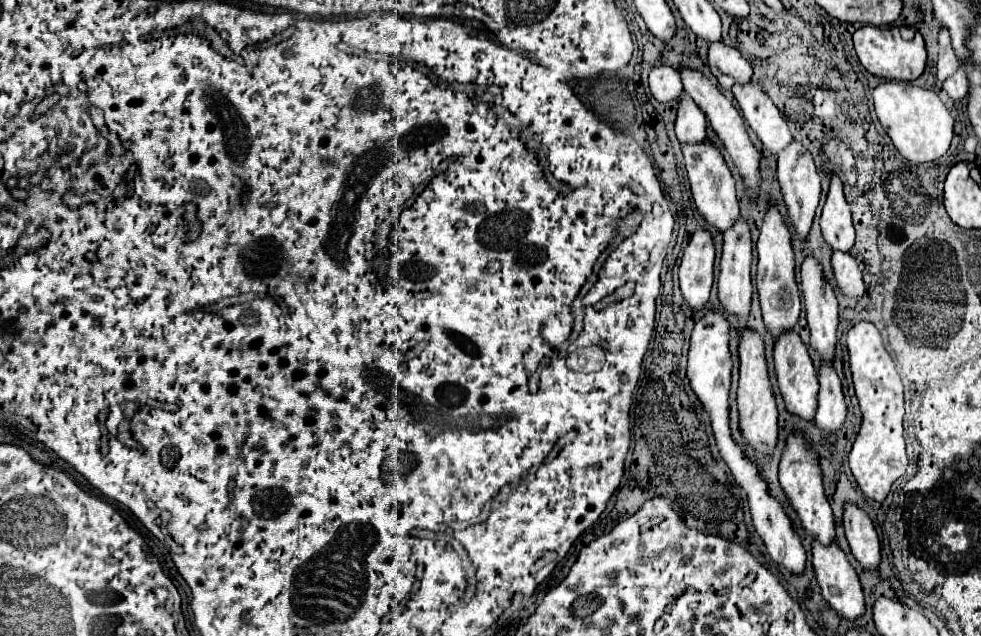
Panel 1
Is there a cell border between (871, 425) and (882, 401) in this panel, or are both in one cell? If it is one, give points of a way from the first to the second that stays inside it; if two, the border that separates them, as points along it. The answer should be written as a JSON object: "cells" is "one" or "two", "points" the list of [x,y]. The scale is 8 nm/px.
{"cells":"one","points":[[876,416]]}

